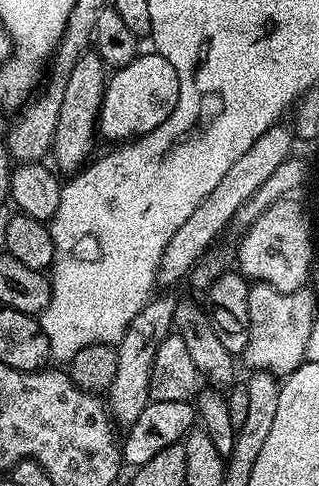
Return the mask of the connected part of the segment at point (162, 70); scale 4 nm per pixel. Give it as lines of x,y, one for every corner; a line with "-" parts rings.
157,53
139,54
128,65
117,68
109,76
106,91
102,94
102,105
98,112
97,126
100,135
114,141
133,141
139,135
155,131
176,109
178,100
178,78
176,69

